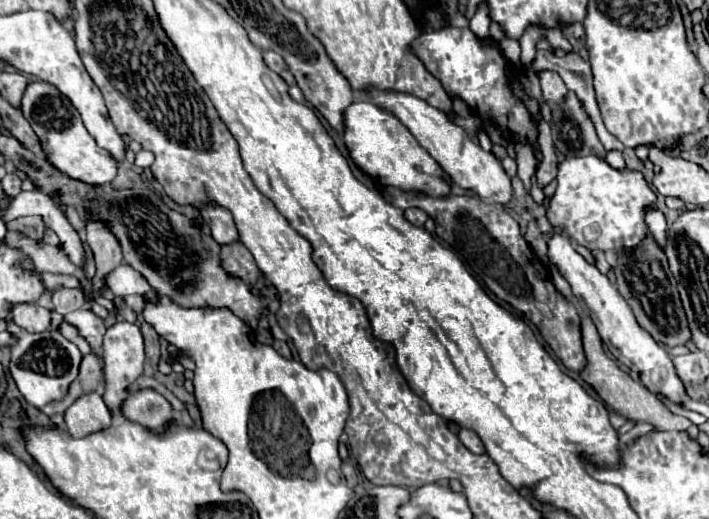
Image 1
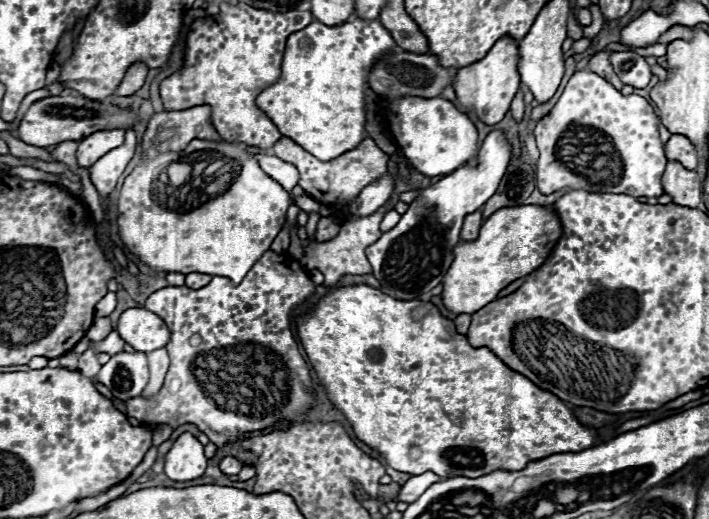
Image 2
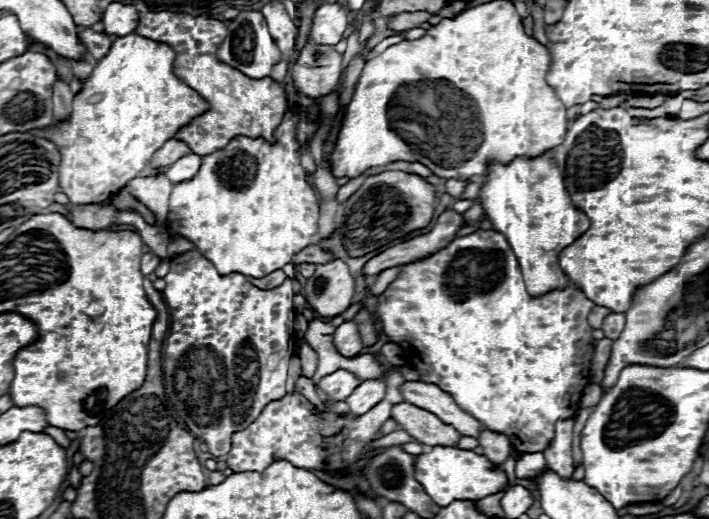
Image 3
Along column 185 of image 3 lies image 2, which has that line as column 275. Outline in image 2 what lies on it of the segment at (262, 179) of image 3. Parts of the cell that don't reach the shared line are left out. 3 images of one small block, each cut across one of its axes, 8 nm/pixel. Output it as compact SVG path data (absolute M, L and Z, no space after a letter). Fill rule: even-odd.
M192 140L186 150L178 154L162 154L152 160L142 160L124 180L118 196L118 236L124 246L140 258L146 266L156 272L200 272L210 276L230 278L232 284L240 284L254 262L270 250L272 240L278 236L286 222L286 210L290 206L290 192L286 192L278 182L266 176L254 154L248 154L240 144L228 142L208 142ZM198 150L226 152L234 161L232 182L226 192L218 194L210 202L188 214L166 212L158 208L150 196L150 184L164 172L170 164L178 162L182 156Z

